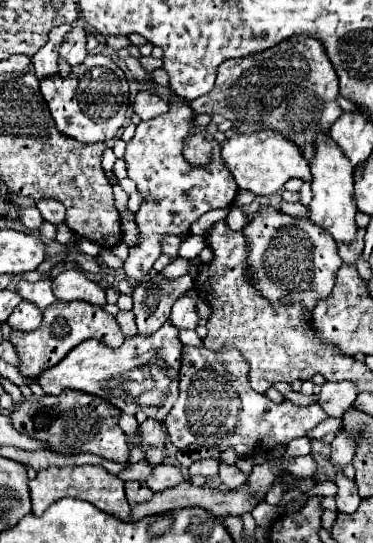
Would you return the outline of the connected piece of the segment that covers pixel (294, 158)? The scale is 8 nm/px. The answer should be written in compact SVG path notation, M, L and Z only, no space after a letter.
M272 129L252 133L252 135L234 135L226 139L222 143L222 157L230 173L234 175L236 185L256 195L272 195L280 191L288 179L294 179L294 177L305 182L312 181L308 161L304 159L300 147L296 147L296 143L290 143L290 139L286 139L284 135Z

